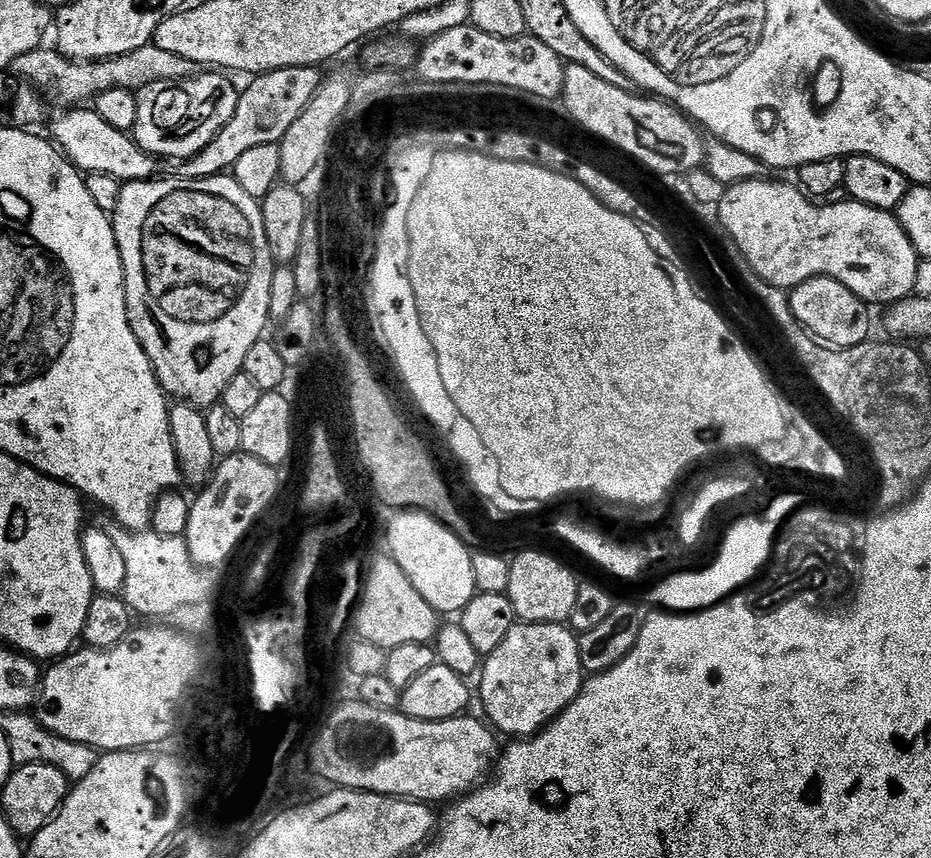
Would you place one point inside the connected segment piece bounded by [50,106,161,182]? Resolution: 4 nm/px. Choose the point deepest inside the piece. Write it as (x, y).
(91, 145)

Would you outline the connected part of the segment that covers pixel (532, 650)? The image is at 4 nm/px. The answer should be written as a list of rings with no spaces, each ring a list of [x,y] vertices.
[[[518,622],[510,634],[502,638],[502,646],[483,661],[478,672],[478,700],[480,696],[484,703],[483,715],[497,733],[505,732],[508,738],[527,738],[536,735],[570,706],[585,679],[580,661],[580,641],[571,627]]]

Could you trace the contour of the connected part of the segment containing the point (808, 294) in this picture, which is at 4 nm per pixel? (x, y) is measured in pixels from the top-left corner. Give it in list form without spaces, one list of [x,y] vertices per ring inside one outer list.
[[[812,276],[797,288],[791,289],[790,299],[794,318],[805,332],[811,334],[821,344],[833,348],[853,348],[865,343],[872,332],[870,306],[854,290],[846,290],[842,282],[829,276]]]

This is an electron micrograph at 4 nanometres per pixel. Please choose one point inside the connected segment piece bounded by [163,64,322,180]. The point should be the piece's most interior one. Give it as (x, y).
(274, 100)

